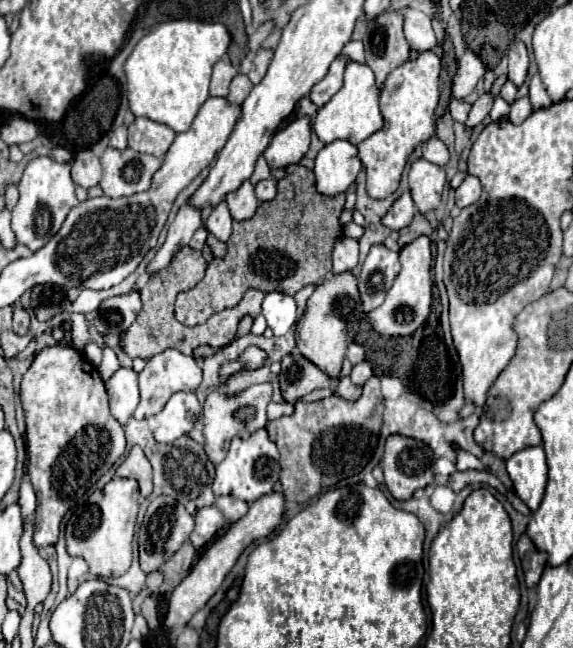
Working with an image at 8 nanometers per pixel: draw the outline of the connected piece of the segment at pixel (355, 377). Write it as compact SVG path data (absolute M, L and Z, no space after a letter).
M362 361L353 366L350 373L352 382L355 385L363 386L364 383L373 375L372 367L367 361Z

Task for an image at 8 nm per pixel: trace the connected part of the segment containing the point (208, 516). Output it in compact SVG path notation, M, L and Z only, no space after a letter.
M214 505L202 507L194 517L196 517L196 527L194 527L192 535L190 535L190 543L196 549L202 549L226 525L226 519L224 519L224 515Z

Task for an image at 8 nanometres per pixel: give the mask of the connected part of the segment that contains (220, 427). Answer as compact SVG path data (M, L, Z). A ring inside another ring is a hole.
M262 383L262 385L252 385L236 395L226 395L226 393L210 393L204 403L202 411L202 421L204 421L204 451L206 457L212 463L220 463L224 455L228 453L230 441L236 435L250 435L252 431L260 429L266 425L266 405L270 403L272 397L272 385Z

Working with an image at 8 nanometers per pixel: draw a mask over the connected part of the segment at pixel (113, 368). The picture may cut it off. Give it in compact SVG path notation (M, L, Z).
M106 347L106 349L104 349L102 363L98 365L98 373L100 373L102 381L108 381L108 379L118 371L118 369L120 369L120 363L118 363L116 353L114 353L110 347Z

